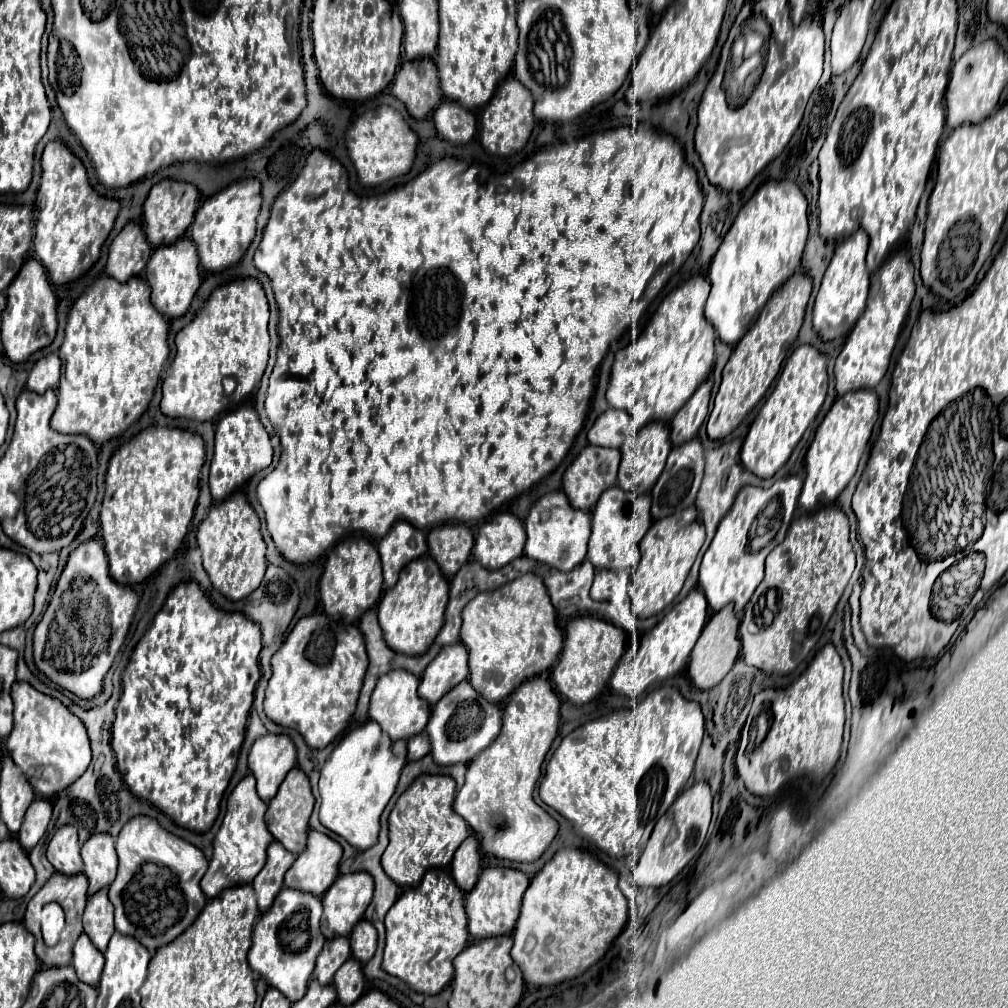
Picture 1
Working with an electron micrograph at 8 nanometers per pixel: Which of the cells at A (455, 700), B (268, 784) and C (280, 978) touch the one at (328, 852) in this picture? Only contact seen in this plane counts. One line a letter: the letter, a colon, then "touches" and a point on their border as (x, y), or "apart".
A: apart
B: apart
C: touches (303, 890)

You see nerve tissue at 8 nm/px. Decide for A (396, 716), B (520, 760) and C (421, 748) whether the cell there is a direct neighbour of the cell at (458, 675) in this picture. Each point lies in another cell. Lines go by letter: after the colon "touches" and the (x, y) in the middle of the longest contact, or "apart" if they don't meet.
A: touches (420, 696)
B: apart
C: apart

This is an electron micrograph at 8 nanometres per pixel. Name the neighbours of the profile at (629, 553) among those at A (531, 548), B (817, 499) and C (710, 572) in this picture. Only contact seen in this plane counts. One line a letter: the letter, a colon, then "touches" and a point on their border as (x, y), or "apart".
A: touches (590, 535)
B: apart
C: apart

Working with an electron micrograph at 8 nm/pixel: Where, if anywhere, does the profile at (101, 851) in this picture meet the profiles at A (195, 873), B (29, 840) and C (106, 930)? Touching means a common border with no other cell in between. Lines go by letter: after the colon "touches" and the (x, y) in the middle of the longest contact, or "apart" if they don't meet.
A: touches (117, 861)
B: apart
C: touches (98, 890)

